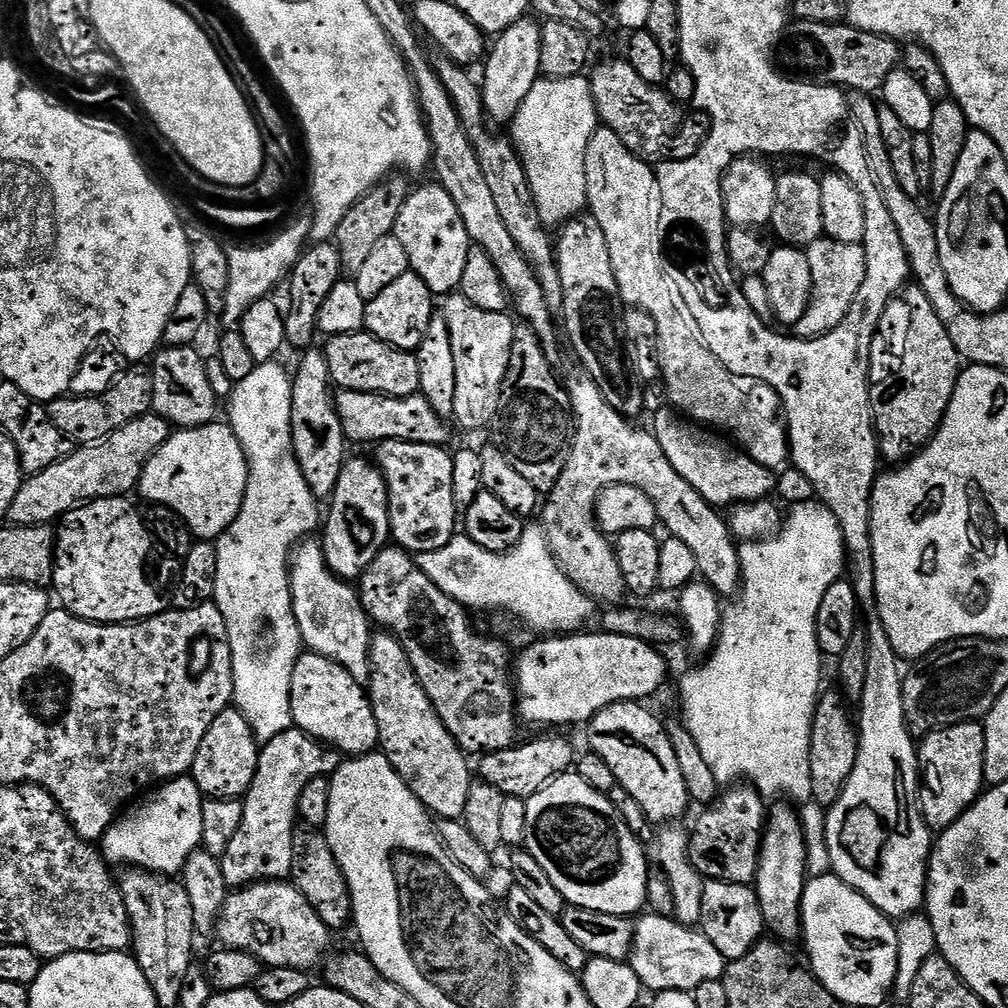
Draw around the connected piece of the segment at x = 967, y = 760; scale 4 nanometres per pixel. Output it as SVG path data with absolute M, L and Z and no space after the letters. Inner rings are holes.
M980 722L955 724L939 728L937 732L923 737L918 748L918 768L922 773L922 787L918 800L922 805L924 821L929 829L949 828L964 811L985 791L984 783L984 725Z

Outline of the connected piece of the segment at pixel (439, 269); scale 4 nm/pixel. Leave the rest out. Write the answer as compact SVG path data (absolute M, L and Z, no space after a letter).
M439 182L431 183L409 191L402 214L398 214L394 235L406 249L409 269L426 282L433 297L444 298L459 289L466 260L474 245L468 236L466 222L462 222L462 214L458 214L458 206L454 206L454 198L446 194Z

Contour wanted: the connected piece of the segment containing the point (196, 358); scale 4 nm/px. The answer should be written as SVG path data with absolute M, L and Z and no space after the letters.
M164 346L155 353L151 361L153 364L152 368L150 367L150 375L154 382L152 412L180 430L201 428L204 424L213 423L217 419L218 397L214 394L214 386L210 386L210 378L206 374L205 357L200 357L196 350L192 346L187 348Z

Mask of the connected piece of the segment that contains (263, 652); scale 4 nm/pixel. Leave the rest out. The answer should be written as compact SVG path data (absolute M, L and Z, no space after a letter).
M269 362L267 364L257 364L256 369L252 371L247 378L235 381L232 395L227 397L228 404L227 423L230 425L233 434L238 438L242 450L248 459L248 485L246 494L242 502L242 510L238 518L226 529L221 536L215 541L216 553L218 554L218 578L216 579L216 595L214 603L216 609L222 614L226 622L226 634L230 642L230 654L232 655L232 673L234 674L234 704L241 714L250 722L252 732L255 734L257 741L263 742L270 738L278 738L288 728L293 727L292 722L292 675L294 666L302 655L302 641L298 622L292 613L292 582L290 579L290 561L294 555L294 546L299 545L305 538L311 537L312 532L321 527L322 508L318 503L316 496L312 493L312 486L308 479L304 477L300 469L300 463L296 460L296 450L294 448L294 438L292 437L292 378L293 373L288 372L280 365L280 362Z

